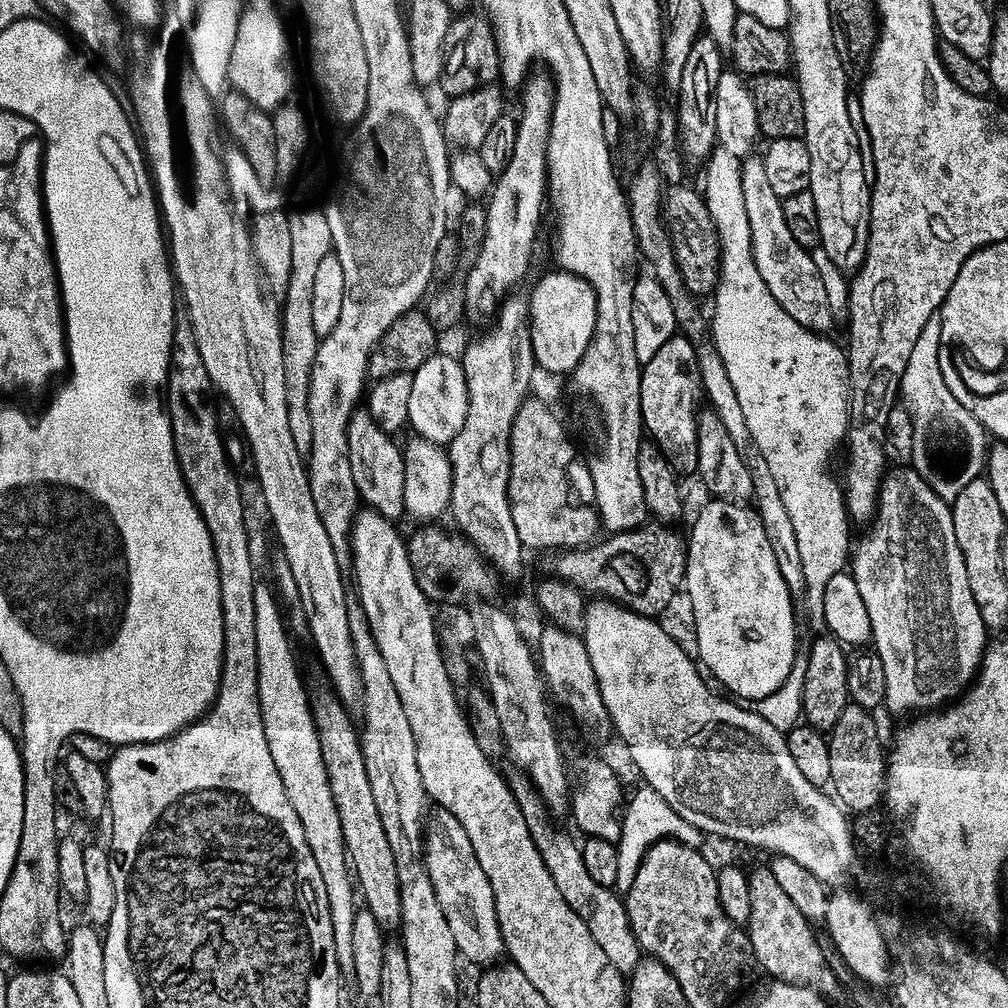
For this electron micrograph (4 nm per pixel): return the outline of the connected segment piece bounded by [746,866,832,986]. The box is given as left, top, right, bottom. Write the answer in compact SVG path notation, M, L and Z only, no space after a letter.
M768 866L749 871L747 877L750 883L750 910L746 931L756 955L757 965L761 969L764 967L772 978L780 982L805 986L826 983L832 972L824 965L824 952L812 937L813 925L799 912L790 900L790 895L780 885L768 882L772 880L772 872Z

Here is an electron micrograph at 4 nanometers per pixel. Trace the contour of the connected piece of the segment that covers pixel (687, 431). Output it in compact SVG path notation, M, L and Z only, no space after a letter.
M683 334L668 339L665 345L650 358L650 362L641 367L639 380L641 423L649 437L664 453L675 475L681 477L697 473L696 421L702 387L696 348Z

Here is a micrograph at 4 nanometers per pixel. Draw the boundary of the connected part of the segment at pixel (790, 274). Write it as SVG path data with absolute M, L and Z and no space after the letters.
M763 155L743 157L740 169L742 200L746 202L746 218L750 221L754 264L758 266L758 274L762 274L762 282L766 282L766 290L774 294L774 302L778 302L778 306L782 306L782 310L786 310L794 322L817 334L831 333L834 313L826 298L826 286L822 286L822 274L818 274L818 266L814 266L811 251L794 242L786 227L786 217L782 214L784 202L770 187Z

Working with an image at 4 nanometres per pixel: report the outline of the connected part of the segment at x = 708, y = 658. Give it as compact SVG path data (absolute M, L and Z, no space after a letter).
M719 498L709 501L692 524L692 536L690 532L687 537L686 589L694 604L694 626L701 651L699 663L705 669L708 667L712 671L711 679L725 684L733 697L741 696L736 698L755 702L774 694L774 690L786 682L798 655L796 620L792 617L794 597L778 570L774 550L770 550L770 540L766 538L766 530L755 507Z

